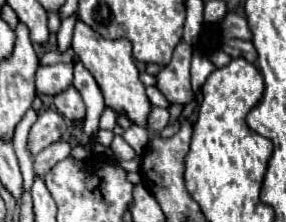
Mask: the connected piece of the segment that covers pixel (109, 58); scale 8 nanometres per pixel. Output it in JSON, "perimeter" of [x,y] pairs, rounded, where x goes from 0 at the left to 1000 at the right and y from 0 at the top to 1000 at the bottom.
{"perimeter":[[[269,90],[248,207],[255,207],[269,261],[290,279],[290,297],[325,333],[332,369],[346,378],[353,423],[367,441],[367,477],[402,495],[409,514],[444,523],[465,559],[514,577],[528,459],[507,423],[507,387],[486,360],[486,315],[479,315],[472,270],[458,252],[458,189],[444,171],[374,180],[353,153],[339,153],[332,135],[318,135],[297,99]]]}

